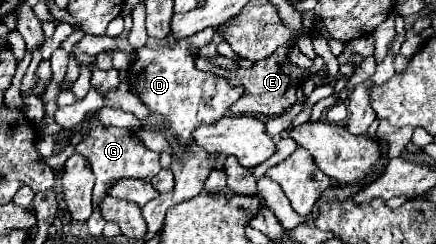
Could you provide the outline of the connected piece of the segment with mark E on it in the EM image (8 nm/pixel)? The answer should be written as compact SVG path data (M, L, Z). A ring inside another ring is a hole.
M221 28L215 31L212 41L200 48L199 56L195 60L195 65L199 70L210 71L214 75L224 77L228 79L228 83L232 83L232 87L238 87L242 83L242 97L230 107L230 111L234 115L266 115L266 117L276 117L276 115L282 115L284 109L292 107L296 103L296 87L298 87L298 79L306 73L304 69L300 67L290 67L288 65L288 59L286 59L286 50L290 47L279 47L276 52L272 54L272 57L264 59L264 61L256 61L252 69L244 69L239 67L238 71L226 71L220 68L216 68L210 63L210 58L218 55L217 46L224 39L220 35L222 34ZM286 48L286 49L285 49Z

